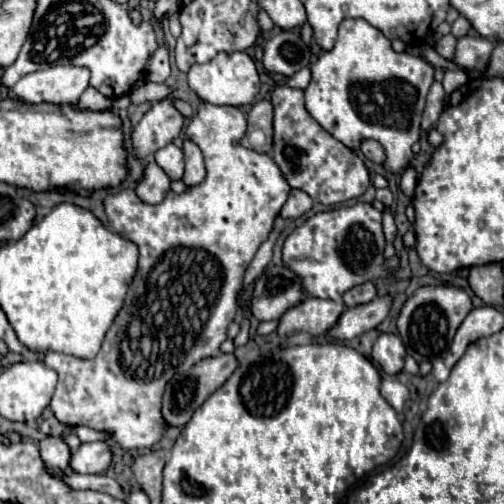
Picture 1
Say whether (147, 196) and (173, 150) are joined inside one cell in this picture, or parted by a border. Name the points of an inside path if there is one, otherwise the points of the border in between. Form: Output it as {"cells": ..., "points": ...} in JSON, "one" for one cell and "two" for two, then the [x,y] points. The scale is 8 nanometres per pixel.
{"cells":"two","points":[[151,159],[155,160],[155,163],[159,165],[161,169],[163,169],[163,171],[167,174],[167,177],[169,177],[169,179],[172,181]]}

